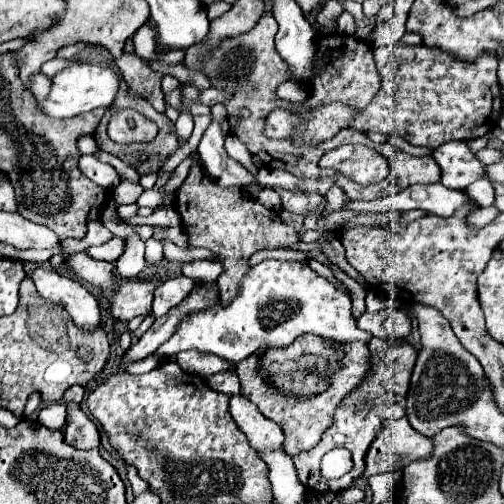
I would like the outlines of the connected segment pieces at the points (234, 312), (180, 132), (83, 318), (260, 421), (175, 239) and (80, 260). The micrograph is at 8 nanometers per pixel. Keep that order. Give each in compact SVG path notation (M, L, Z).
M261 260L247 272L247 276L243 276L239 294L227 306L217 300L213 306L181 318L175 334L163 346L159 346L157 354L175 356L183 350L217 354L233 362L233 372L237 362L253 352L289 346L297 336L303 334L317 334L335 342L371 340L371 334L357 328L351 316L351 298L345 294L345 290L319 276L303 262Z
M183 112L181 116L179 116L179 120L177 120L177 124L175 124L175 136L177 136L177 140L181 140L183 144L189 140L189 136L191 136L191 132L193 132L193 118L191 118L191 114L187 114L187 112Z
M35 268L29 276L35 282L37 292L45 300L61 304L79 328L93 330L99 324L99 310L95 296L75 278L69 278L49 268Z
M235 394L229 398L229 412L235 418L237 426L245 432L249 444L257 450L277 450L283 444L283 432L279 430L279 426L271 420L267 420L257 408L255 404L241 396Z
M155 228L155 238L163 238L167 236L167 240L171 240L173 244L177 244L179 248L187 248L187 236L183 236L183 228Z
M71 254L67 258L69 270L95 288L113 288L115 284L115 264L93 260L87 254Z

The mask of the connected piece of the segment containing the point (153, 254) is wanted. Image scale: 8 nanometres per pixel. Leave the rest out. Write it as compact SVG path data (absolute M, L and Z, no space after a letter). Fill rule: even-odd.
M149 238L145 244L147 244L145 260L147 260L149 264L157 264L157 262L161 262L161 260L163 260L163 246L161 246L161 242L155 240L155 238Z

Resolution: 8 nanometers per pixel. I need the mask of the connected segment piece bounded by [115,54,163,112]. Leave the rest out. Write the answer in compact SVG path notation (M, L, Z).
M123 54L121 58L115 60L123 78L127 80L131 92L143 96L145 100L149 100L155 110L163 112L163 92L161 92L161 74L153 72L143 58L135 56L135 54Z

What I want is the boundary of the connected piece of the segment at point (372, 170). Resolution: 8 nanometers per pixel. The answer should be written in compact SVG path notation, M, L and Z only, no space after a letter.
M339 146L319 160L321 168L333 168L357 184L375 184L387 176L387 160L365 146Z

